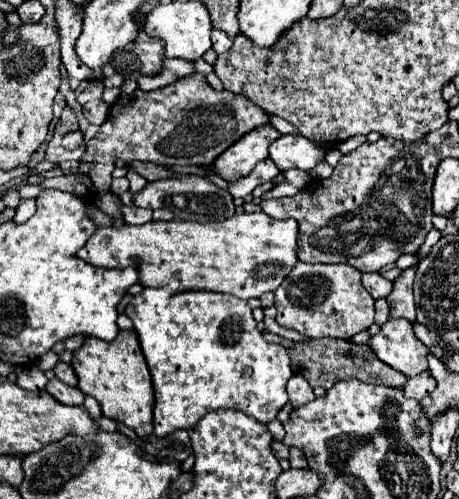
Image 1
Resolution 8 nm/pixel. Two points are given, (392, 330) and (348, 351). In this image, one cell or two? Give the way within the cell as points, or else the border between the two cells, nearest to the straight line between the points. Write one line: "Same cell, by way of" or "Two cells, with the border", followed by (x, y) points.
Two cells, with the border (368, 344), (382, 362), (388, 364), (389, 367), (395, 368), (409, 379)

